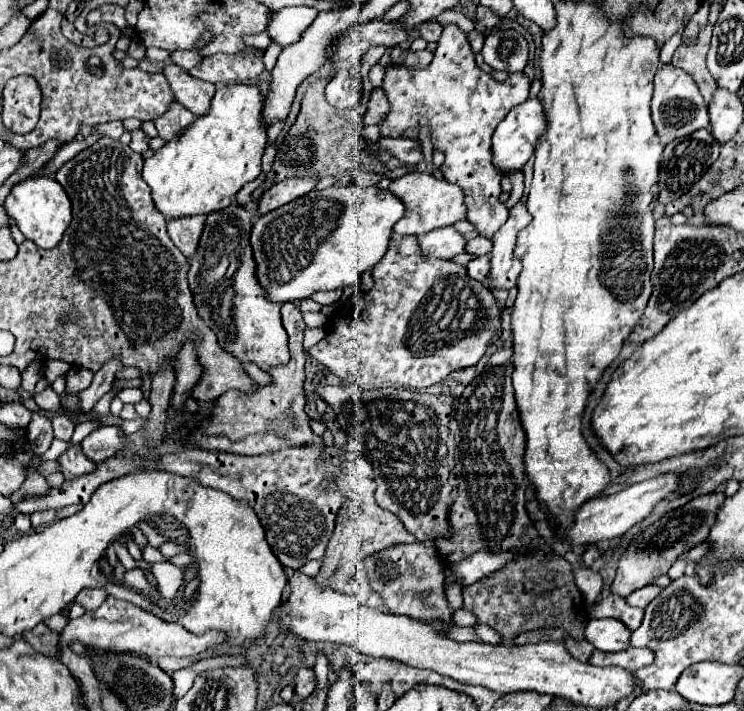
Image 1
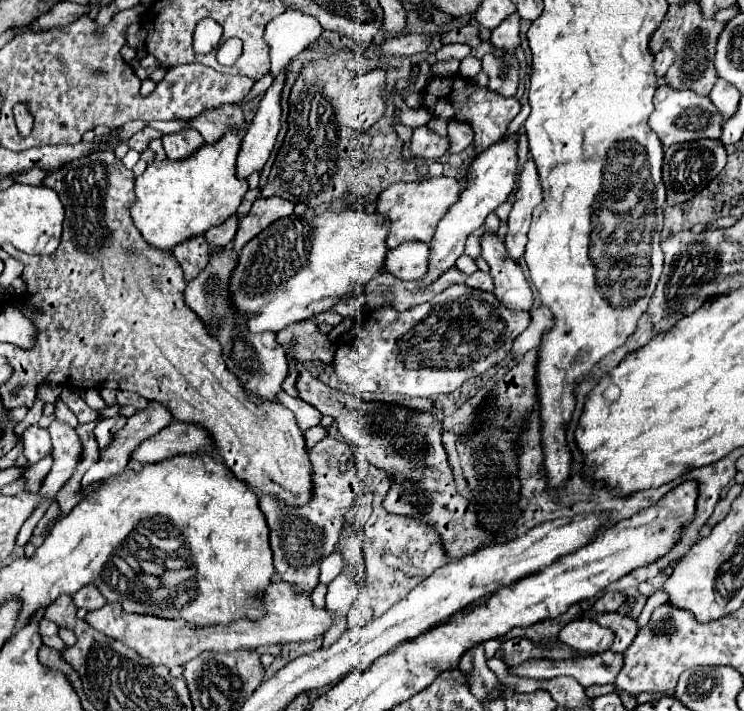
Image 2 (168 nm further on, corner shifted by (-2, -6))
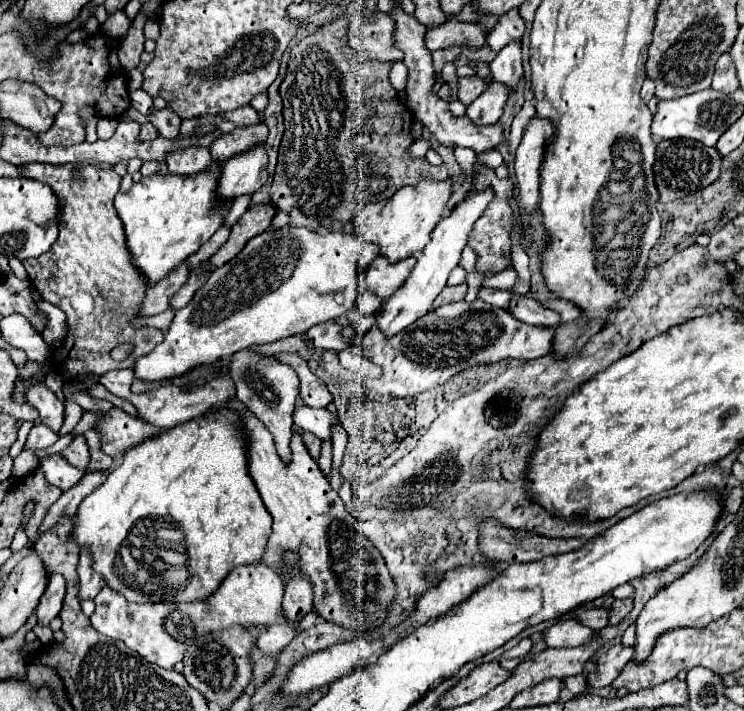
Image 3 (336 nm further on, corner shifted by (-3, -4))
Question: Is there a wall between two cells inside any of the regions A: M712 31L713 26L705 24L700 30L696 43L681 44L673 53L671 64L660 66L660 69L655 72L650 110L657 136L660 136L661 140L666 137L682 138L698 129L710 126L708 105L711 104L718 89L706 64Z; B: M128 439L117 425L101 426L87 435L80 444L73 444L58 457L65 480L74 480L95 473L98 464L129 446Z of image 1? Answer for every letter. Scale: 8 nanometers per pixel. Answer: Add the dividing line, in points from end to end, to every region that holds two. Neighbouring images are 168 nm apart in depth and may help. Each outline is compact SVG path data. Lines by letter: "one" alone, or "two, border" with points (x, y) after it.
A: two, border (671, 64), (682, 68), (692, 78), (707, 106)
B: two, border (80, 444), (80, 450), (97, 464)

